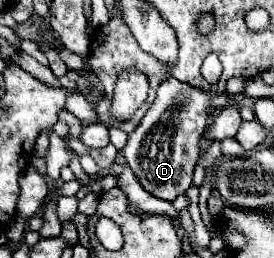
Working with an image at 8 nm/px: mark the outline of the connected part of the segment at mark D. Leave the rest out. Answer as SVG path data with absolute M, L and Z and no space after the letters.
M173 77L159 85L155 103L141 119L139 127L129 135L129 141L123 149L123 155L135 177L149 193L163 193L165 201L173 201L191 187L193 169L199 159L199 141L209 123L209 115L211 95L207 91L189 83L181 83Z

